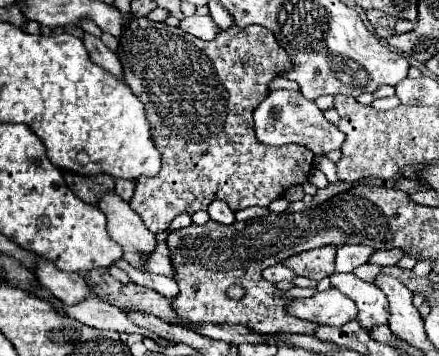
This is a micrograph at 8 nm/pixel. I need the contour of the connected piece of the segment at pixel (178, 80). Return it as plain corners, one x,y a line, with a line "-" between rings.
137,17
123,29
117,55
127,85
145,103
153,143
163,159
159,175
139,177
135,181
135,195
129,203
149,231
167,231
175,215
181,211
195,213
207,209
215,199
225,201
233,211
253,205
269,207
269,203
283,197
289,187
307,181
315,157
305,145
287,143
283,147
271,147
259,143
253,133
253,111
267,97
269,81
279,73
293,69
289,55
281,49
269,29
261,25
241,29
233,25
221,31
213,41
201,41
185,33
181,27
169,27
165,23
149,21
147,17

